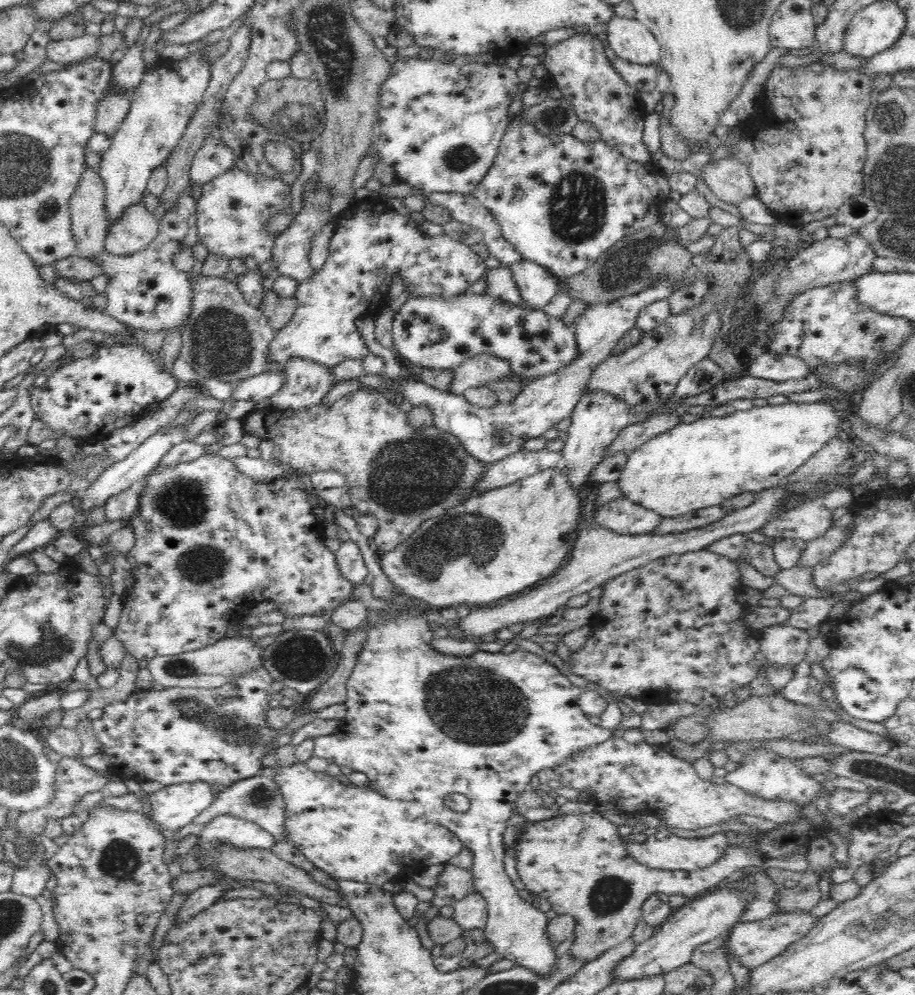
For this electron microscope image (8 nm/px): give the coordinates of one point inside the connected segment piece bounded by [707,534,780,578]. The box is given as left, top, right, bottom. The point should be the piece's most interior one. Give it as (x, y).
(738, 548)

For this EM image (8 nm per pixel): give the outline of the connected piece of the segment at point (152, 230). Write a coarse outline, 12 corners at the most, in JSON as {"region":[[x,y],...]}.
{"region":[[144,199],[127,206],[108,227],[105,251],[130,256],[158,236]]}

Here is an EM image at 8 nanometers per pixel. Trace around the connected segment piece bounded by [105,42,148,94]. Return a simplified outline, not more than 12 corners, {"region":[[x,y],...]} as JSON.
{"region":[[137,42],[124,50],[113,66],[110,89],[140,86],[148,72],[144,46]]}

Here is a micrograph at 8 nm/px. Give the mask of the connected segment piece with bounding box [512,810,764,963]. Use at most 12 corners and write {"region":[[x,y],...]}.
{"region":[[595,810],[525,820],[525,889],[575,917],[568,953],[631,938],[652,894],[692,900],[764,861],[727,846],[650,869]]}

